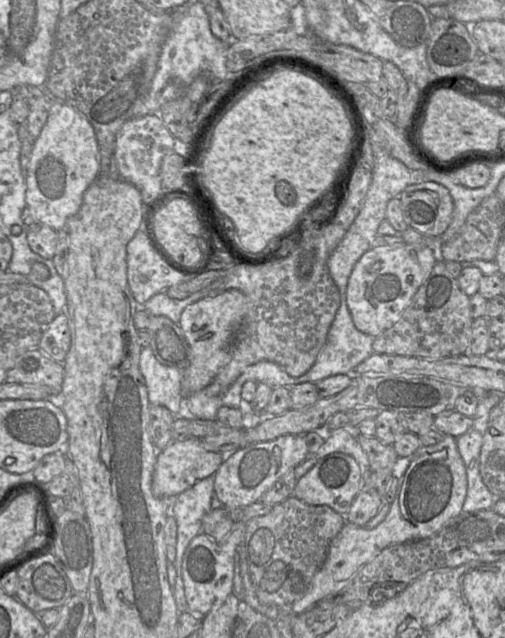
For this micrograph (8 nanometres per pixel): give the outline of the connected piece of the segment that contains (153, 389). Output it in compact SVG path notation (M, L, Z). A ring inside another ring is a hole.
M142 347L139 369L146 382L150 404L164 406L174 415L183 414L183 371L161 364L150 347Z

